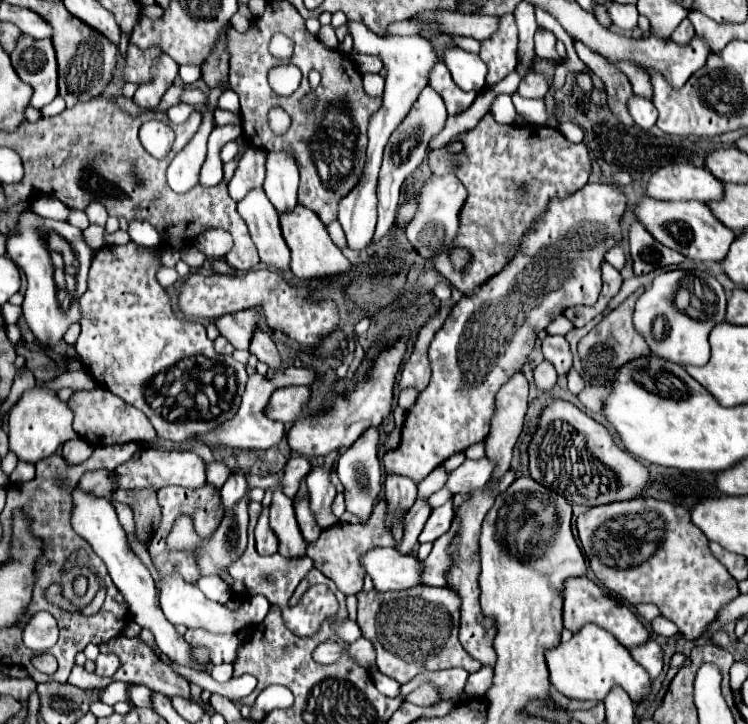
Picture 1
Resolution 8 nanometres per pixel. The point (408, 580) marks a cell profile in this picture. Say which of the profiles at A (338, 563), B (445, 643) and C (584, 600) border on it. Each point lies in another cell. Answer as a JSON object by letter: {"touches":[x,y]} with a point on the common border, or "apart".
{"A":{"touches":[372,550]},"B":{"touches":[396,590]},"C":"apart"}

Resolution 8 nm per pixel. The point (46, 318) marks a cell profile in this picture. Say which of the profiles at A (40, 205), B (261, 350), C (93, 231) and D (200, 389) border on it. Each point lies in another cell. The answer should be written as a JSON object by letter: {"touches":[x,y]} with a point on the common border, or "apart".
{"A":{"touches":[47,217]},"B":"apart","C":{"touches":[86,242]},"D":{"touches":[84,292]}}

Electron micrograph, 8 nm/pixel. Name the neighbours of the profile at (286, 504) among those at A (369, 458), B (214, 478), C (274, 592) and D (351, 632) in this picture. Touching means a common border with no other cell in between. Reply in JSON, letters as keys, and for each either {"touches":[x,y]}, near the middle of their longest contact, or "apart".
{"A":"apart","B":"apart","C":{"touches":[290,556]},"D":"apart"}

